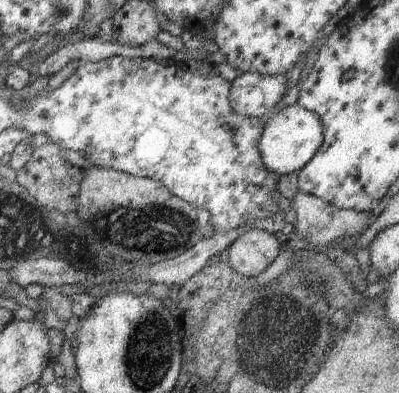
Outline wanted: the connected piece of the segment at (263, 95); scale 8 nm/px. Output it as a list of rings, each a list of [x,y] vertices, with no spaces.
[[[258,73],[239,75],[230,81],[230,90],[228,91],[230,108],[236,114],[245,117],[272,118],[276,111],[283,106],[281,98],[285,93],[285,84],[285,76],[260,76]]]

